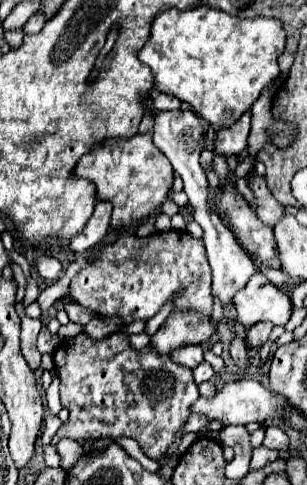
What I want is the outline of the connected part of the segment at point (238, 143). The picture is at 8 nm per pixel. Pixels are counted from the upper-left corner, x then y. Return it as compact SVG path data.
M246 111L234 125L222 127L216 133L216 151L222 155L242 153L246 149L248 131L250 131L250 111Z

